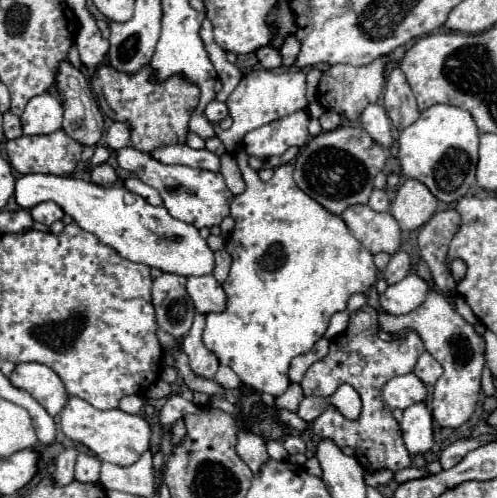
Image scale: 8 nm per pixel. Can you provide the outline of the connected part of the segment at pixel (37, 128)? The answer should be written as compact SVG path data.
M41 93L33 97L23 115L23 135L47 135L61 129L63 123L63 105L51 93Z

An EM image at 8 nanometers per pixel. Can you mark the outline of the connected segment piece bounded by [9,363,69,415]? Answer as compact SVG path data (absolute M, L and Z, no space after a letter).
M19 363L9 375L9 381L37 399L49 415L57 415L69 397L59 375L41 363Z

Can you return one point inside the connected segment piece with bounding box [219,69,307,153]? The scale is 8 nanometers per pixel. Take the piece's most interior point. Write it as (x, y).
(262, 97)

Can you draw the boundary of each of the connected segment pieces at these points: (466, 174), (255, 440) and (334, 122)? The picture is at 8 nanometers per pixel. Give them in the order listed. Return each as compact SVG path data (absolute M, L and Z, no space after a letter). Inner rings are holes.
M433 105L421 111L421 117L399 135L401 171L409 179L421 181L439 201L459 201L475 181L479 131L469 111L453 105Z
M243 431L243 433L239 435L237 453L239 453L239 457L251 467L253 473L257 473L259 467L269 459L265 441L263 441L259 435L253 435L253 433L249 433L249 431Z
M325 111L325 113L319 117L319 123L321 123L323 131L337 129L337 127L339 127L339 121L341 121L341 117L339 117L335 111Z

